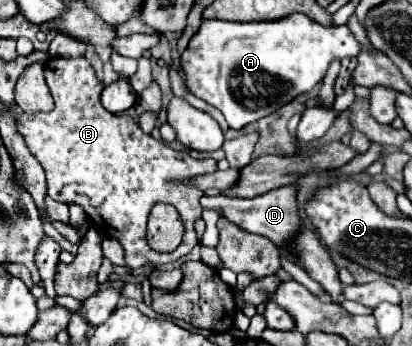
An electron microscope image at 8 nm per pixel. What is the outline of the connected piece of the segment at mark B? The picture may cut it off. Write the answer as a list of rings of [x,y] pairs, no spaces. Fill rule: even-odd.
[[[50,58],[46,62],[46,84],[54,98],[54,110],[48,114],[36,114],[26,116],[18,108],[18,132],[26,138],[26,144],[30,152],[36,156],[36,160],[42,164],[46,172],[46,186],[48,196],[70,204],[76,202],[84,208],[88,218],[92,220],[94,228],[106,236],[116,238],[124,248],[124,260],[128,268],[140,268],[144,264],[166,264],[174,262],[180,256],[188,254],[196,244],[198,236],[194,230],[194,222],[202,216],[202,206],[198,204],[202,192],[196,188],[186,186],[174,186],[170,180],[180,180],[188,176],[208,174],[216,172],[216,160],[194,160],[188,152],[178,152],[166,146],[160,140],[154,140],[150,134],[144,134],[140,126],[126,114],[116,116],[100,106],[100,94],[104,88],[103,83],[96,80],[94,68],[86,58]],[[154,204],[172,204],[176,210],[180,210],[180,218],[184,225],[182,244],[174,252],[156,252],[146,242],[146,220]]]

